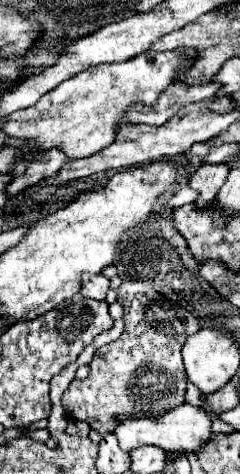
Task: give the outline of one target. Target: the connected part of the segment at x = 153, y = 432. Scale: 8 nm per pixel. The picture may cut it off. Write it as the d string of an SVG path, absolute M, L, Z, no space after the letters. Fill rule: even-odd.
M183 404L179 408L173 408L171 412L159 416L159 418L143 418L143 420L123 420L115 432L113 432L119 440L119 446L125 452L131 452L139 446L151 444L157 446L165 452L177 452L177 450L195 450L199 448L199 444L203 444L207 440L207 436L211 436L211 420L205 416L205 412L201 408Z

